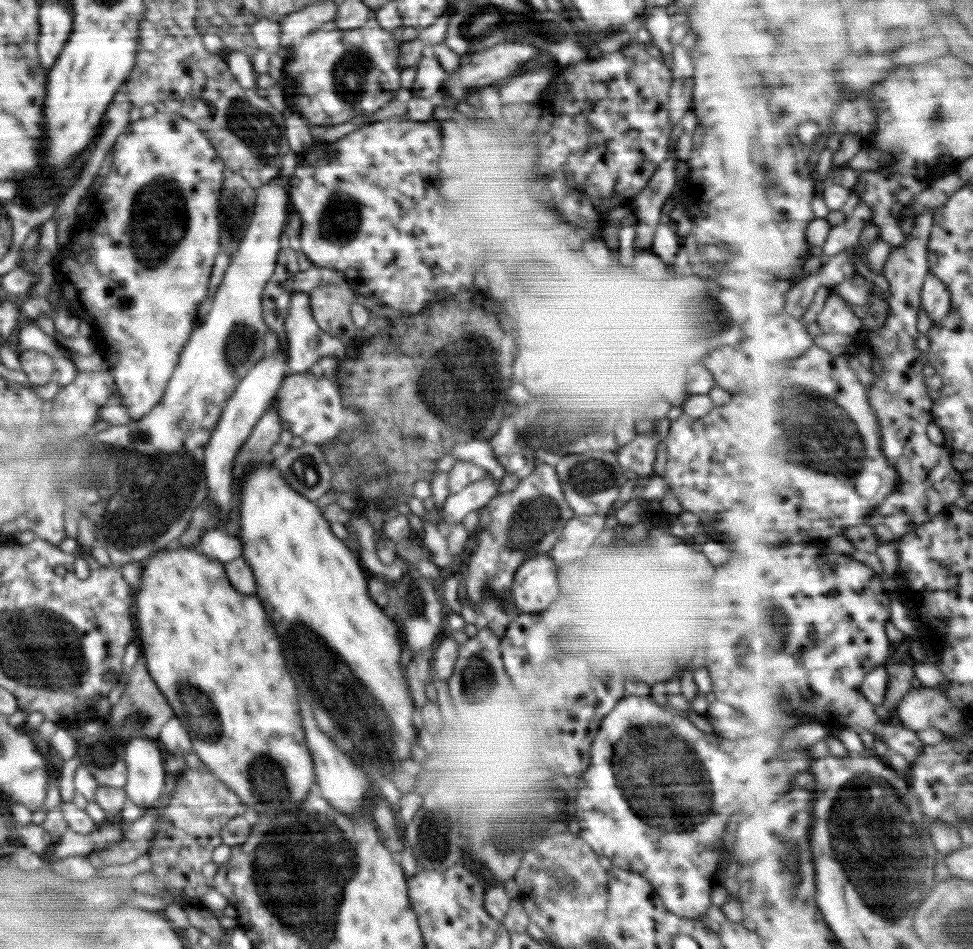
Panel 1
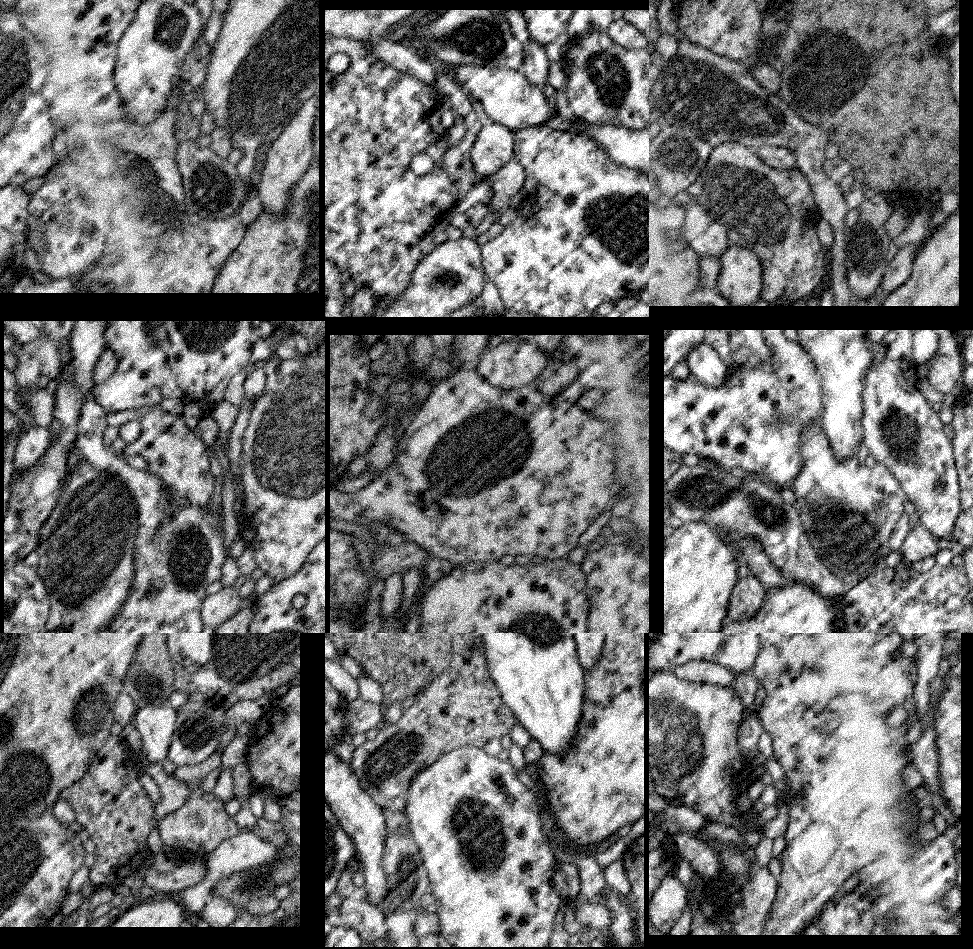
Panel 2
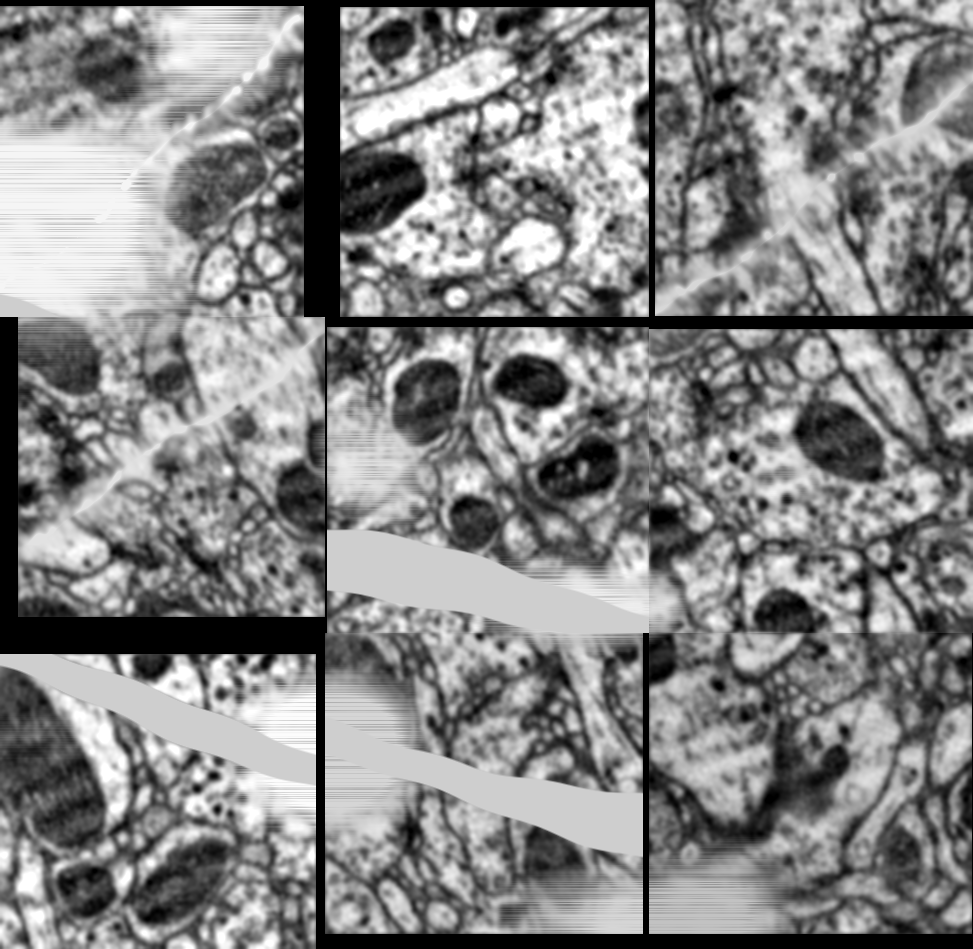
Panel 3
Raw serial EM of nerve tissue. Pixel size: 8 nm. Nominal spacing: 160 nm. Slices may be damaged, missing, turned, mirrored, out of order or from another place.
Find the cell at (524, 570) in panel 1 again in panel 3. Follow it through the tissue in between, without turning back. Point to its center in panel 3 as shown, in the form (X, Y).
(219, 275)

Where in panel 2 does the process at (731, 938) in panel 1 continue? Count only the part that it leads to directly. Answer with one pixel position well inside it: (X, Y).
(215, 609)

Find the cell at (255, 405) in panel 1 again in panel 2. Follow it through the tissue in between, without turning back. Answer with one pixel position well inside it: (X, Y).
(708, 367)

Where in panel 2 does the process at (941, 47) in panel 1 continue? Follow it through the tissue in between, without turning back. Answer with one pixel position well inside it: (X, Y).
(701, 672)

